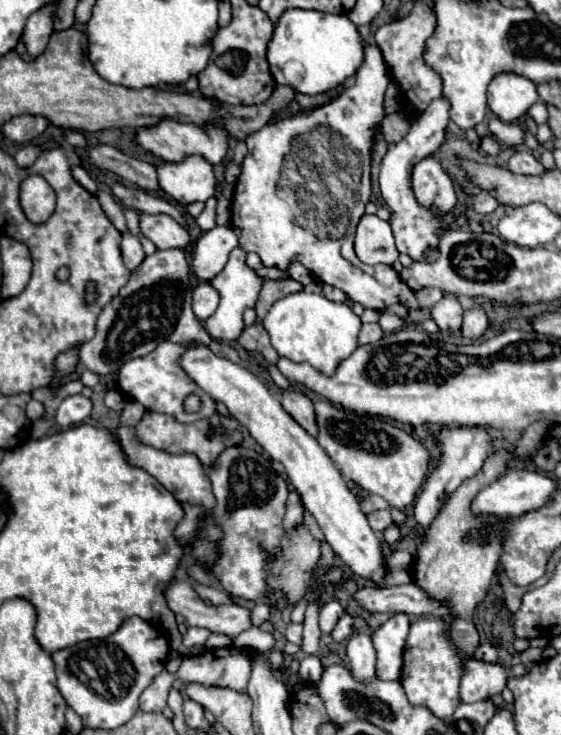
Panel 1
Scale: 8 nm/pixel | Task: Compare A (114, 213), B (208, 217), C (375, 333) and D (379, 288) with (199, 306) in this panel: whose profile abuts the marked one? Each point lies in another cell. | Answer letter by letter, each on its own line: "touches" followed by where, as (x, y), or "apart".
A: apart
B: apart
C: apart
D: touches (219, 300)

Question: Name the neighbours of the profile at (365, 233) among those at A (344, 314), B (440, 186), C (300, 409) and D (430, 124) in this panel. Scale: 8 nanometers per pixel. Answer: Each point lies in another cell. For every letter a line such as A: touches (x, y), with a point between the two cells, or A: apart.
A: apart
B: apart
C: apart
D: touches (393, 237)

